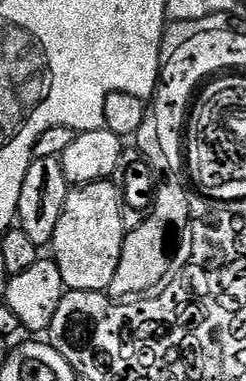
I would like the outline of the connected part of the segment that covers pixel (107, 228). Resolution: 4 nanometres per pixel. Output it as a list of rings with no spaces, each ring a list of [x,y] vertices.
[[[112,179],[96,180],[93,184],[74,187],[63,206],[63,214],[59,214],[51,256],[57,261],[68,291],[105,292],[113,287],[127,231],[127,223],[121,217],[123,192],[113,183]]]

